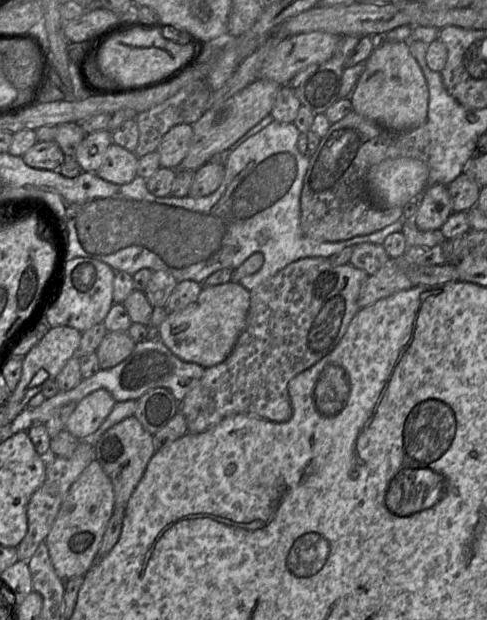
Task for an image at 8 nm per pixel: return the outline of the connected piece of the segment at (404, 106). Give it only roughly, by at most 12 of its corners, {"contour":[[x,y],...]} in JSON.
{"contour":[[377,41],[353,111],[392,131],[426,123],[429,91],[407,42]]}

